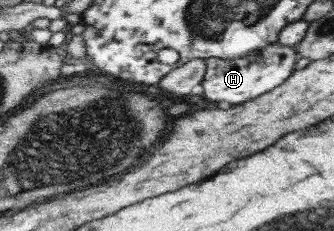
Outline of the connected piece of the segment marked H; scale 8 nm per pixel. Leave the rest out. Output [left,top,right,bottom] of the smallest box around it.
[202,41,298,104]

